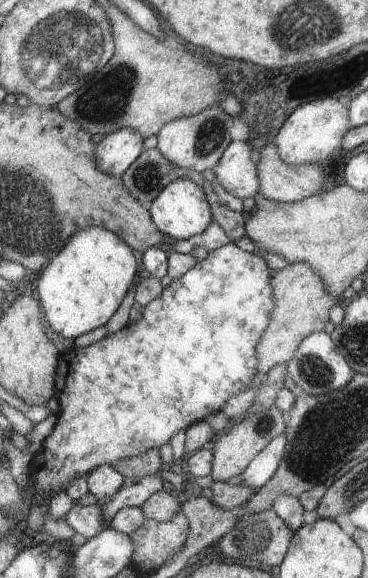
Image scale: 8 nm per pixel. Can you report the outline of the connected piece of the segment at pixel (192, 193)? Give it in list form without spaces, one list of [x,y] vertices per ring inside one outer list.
[[[174,181],[174,183],[170,183],[162,191],[162,195],[158,195],[156,201],[150,205],[150,215],[152,215],[158,231],[162,235],[174,239],[174,241],[194,239],[196,235],[202,235],[210,227],[210,223],[214,221],[208,197],[206,197],[204,189],[194,181]]]

